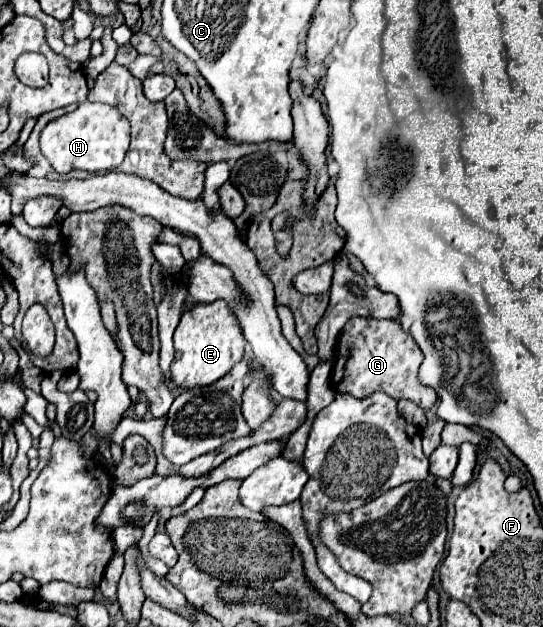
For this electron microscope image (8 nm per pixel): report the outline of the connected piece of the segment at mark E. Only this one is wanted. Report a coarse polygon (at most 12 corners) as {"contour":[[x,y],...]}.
{"contour":[[225,302],[197,304],[175,330],[171,378],[211,386],[245,356]]}

